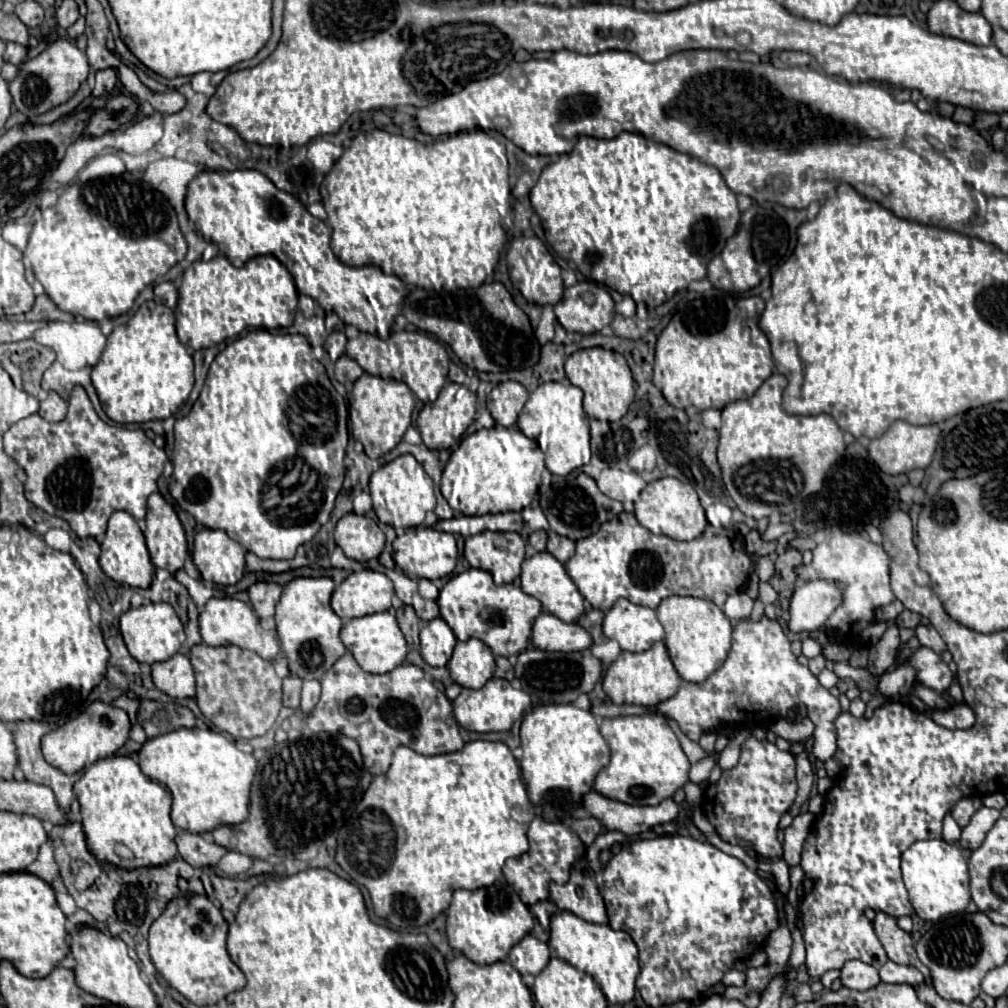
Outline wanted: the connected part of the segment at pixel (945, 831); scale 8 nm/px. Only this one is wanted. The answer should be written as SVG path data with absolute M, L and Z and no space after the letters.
M952 814L944 816L944 824L942 824L942 838L946 842L956 842L960 840L960 826L952 820Z

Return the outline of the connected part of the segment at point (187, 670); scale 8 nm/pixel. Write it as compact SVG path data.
M180 652L166 662L152 664L152 680L158 690L172 698L192 698L196 694L192 664Z

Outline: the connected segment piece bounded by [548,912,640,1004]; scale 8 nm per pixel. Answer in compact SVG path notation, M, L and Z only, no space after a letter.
M560 912L552 916L550 922L550 946L556 950L556 956L570 962L574 968L590 974L594 982L600 986L608 1002L626 1004L634 998L636 992L636 976L640 972L638 964L638 948L634 940L622 932L612 930L608 924L590 924L578 918L572 912Z

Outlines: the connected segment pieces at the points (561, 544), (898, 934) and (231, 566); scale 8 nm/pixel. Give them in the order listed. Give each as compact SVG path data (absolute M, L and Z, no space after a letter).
M550 532L546 550L548 550L554 558L558 558L562 564L566 564L568 558L574 554L574 540L568 540L566 536L560 536L560 534L556 534L556 532Z
M876 912L872 926L892 962L918 962L910 932L904 932L894 916L888 916L886 912Z
M202 530L194 538L192 562L202 580L214 584L236 584L244 576L246 550L222 530Z

